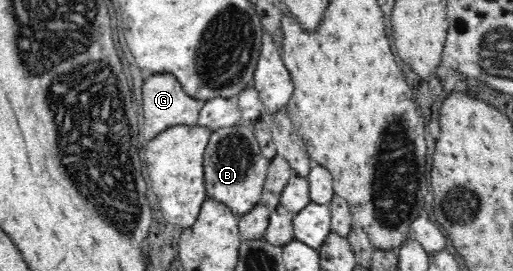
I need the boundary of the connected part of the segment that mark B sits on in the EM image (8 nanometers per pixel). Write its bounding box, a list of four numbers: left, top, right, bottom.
[203,123,271,217]

